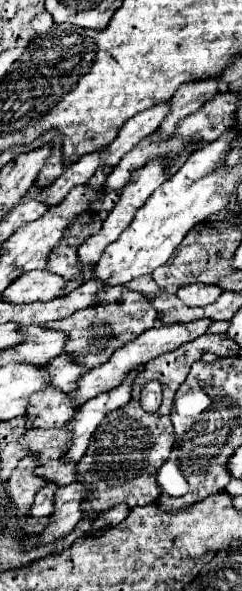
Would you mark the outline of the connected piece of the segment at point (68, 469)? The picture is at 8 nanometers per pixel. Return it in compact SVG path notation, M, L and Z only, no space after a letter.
M47 461L45 465L35 469L35 475L53 481L57 485L69 485L77 481L77 463L75 461Z

